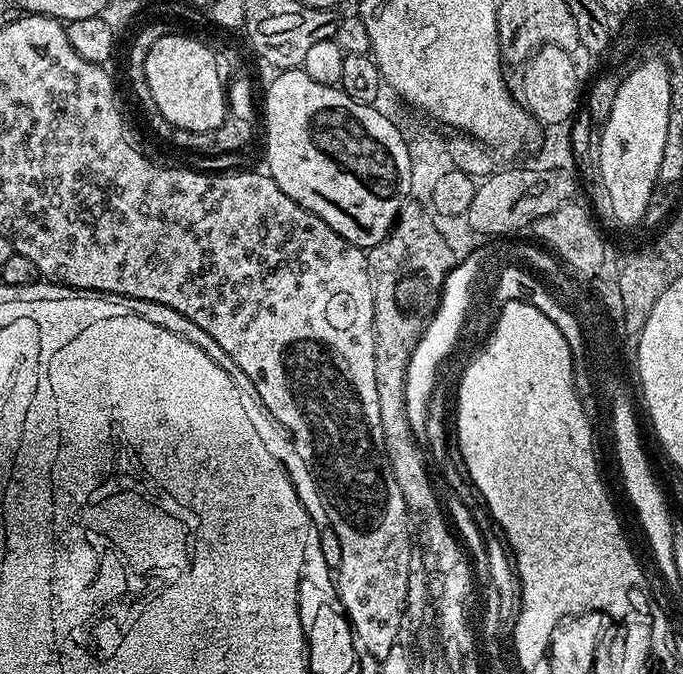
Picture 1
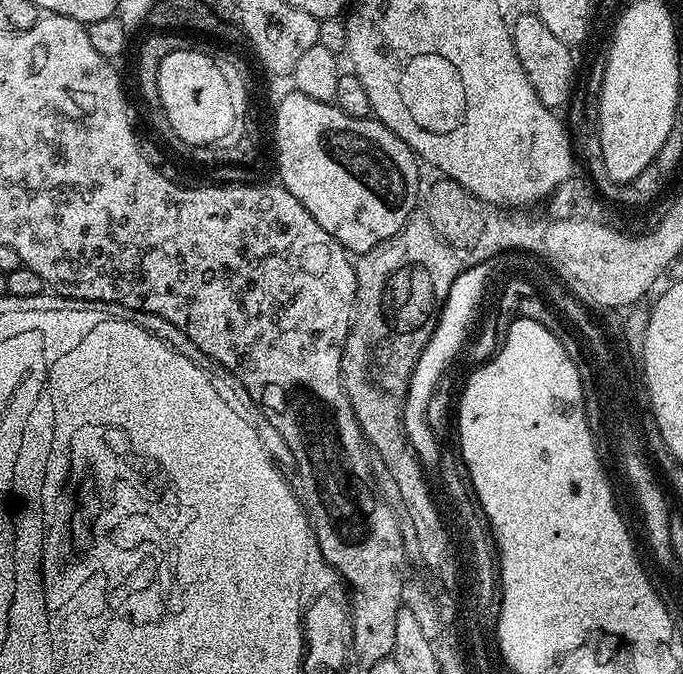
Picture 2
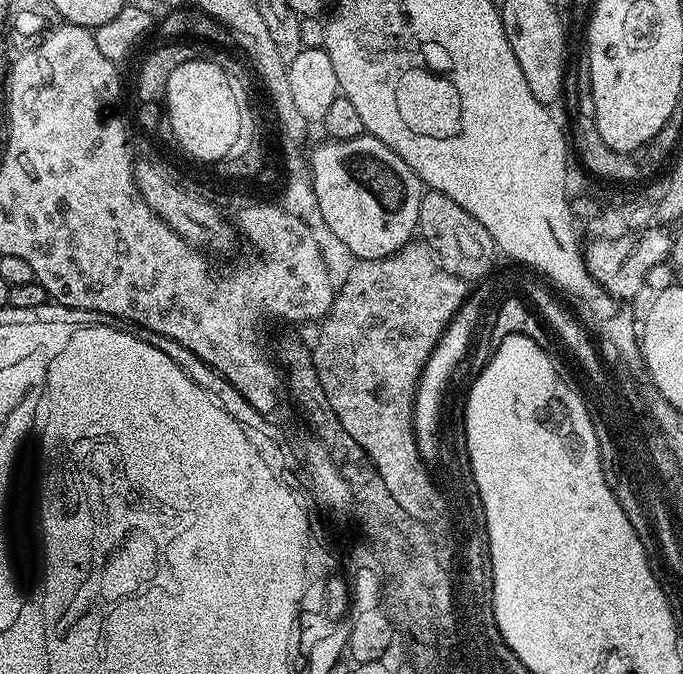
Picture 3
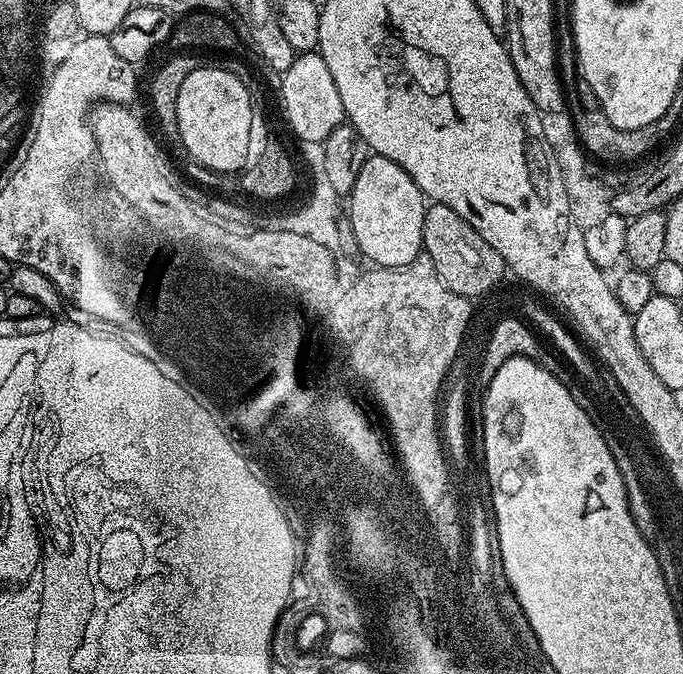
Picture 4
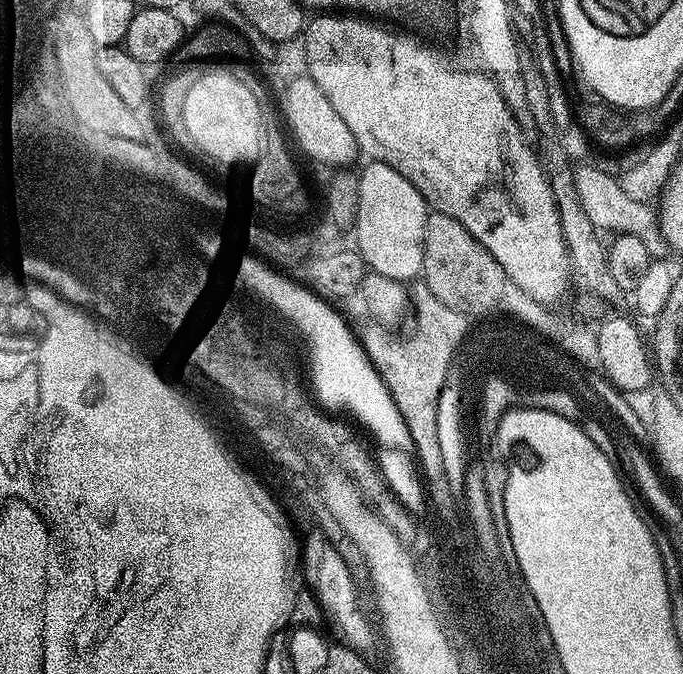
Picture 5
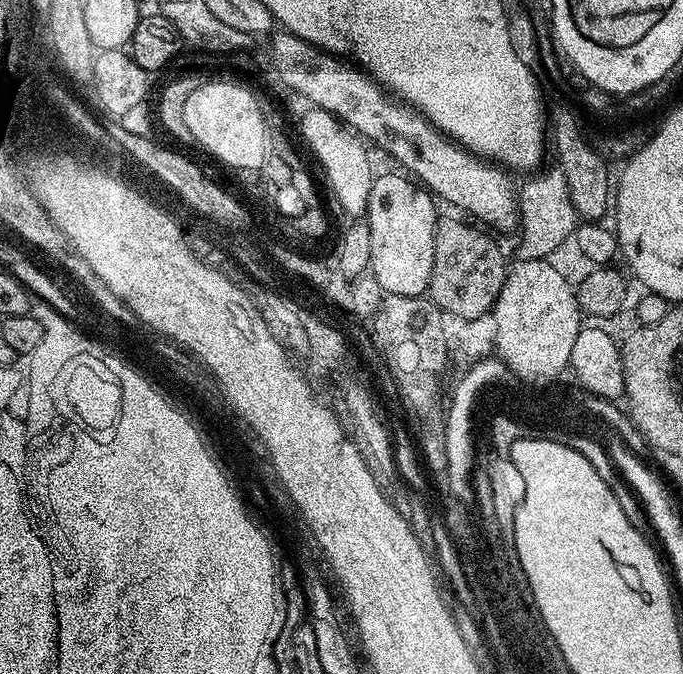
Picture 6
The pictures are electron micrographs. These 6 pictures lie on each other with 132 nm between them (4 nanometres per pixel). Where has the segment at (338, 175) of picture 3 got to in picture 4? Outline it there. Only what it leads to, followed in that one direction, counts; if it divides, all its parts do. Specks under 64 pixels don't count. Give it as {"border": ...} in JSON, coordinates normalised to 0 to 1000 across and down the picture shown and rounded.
{"border":[[[549,228],[540,230],[530,252],[524,252],[517,282],[507,291],[507,319],[517,331],[529,375],[559,398],[594,395],[618,378],[622,307],[624,292],[606,264],[589,246],[571,240],[571,234]]]}

